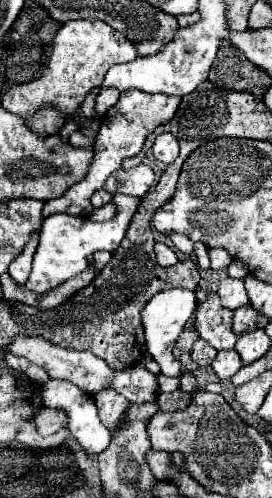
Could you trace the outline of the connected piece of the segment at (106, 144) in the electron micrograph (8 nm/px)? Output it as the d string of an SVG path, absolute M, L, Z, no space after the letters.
M123 91L117 105L113 109L109 109L103 117L103 123L99 127L99 133L95 137L95 155L91 159L89 171L85 175L85 179L81 179L79 183L75 183L73 187L67 189L65 195L51 199L45 203L43 207L43 219L47 219L53 213L71 213L71 215L89 215L93 211L89 199L91 195L101 189L105 185L105 179L117 171L121 167L121 161L125 157L133 157L141 151L145 137L159 125L167 123L177 107L181 103L181 97L169 97L169 95L145 95L145 91Z

